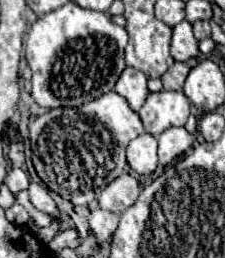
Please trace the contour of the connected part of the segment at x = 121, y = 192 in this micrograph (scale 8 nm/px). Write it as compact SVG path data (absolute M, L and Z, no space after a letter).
M123 173L101 191L99 205L107 211L121 215L127 207L131 207L137 201L139 193L141 193L139 179L129 173Z

